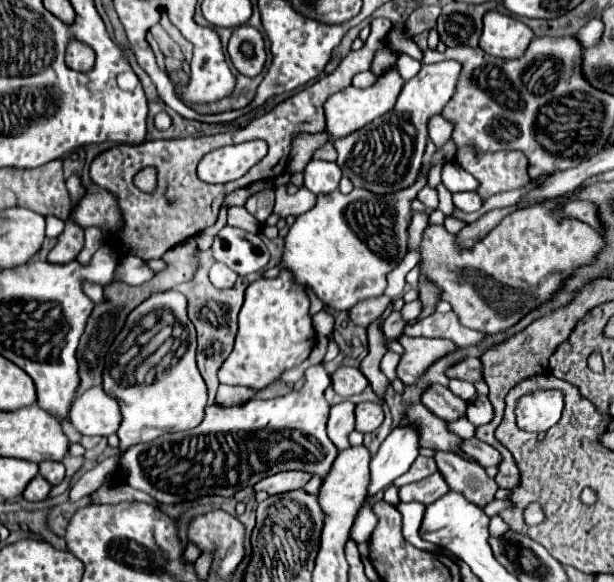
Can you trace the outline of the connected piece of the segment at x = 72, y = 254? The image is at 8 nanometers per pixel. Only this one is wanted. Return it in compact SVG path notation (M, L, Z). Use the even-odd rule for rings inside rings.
M66 221L66 229L60 235L56 247L48 253L46 261L48 263L58 263L58 265L70 263L78 257L82 247L84 247L84 229L78 227L76 223L72 223L72 221Z

